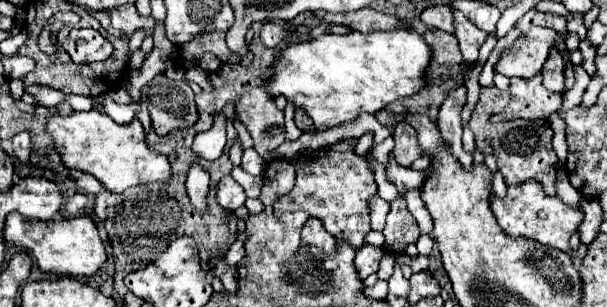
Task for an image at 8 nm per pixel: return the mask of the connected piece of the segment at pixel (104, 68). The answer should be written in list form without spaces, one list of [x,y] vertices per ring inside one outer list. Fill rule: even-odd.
[[[46,21],[40,25],[40,23],[34,23],[32,29],[26,25],[26,33],[30,33],[28,41],[22,45],[22,49],[18,51],[20,55],[28,55],[36,61],[36,69],[28,75],[22,77],[24,85],[48,85],[52,89],[58,89],[62,91],[64,95],[86,95],[86,97],[98,97],[102,95],[104,91],[112,91],[118,87],[118,81],[124,77],[124,73],[128,71],[128,37],[112,37],[112,45],[114,45],[114,53],[102,61],[102,63],[90,63],[90,65],[74,65],[70,55],[66,51],[60,51],[56,55],[46,55],[38,49],[38,31],[42,31],[42,27],[46,25]]]

